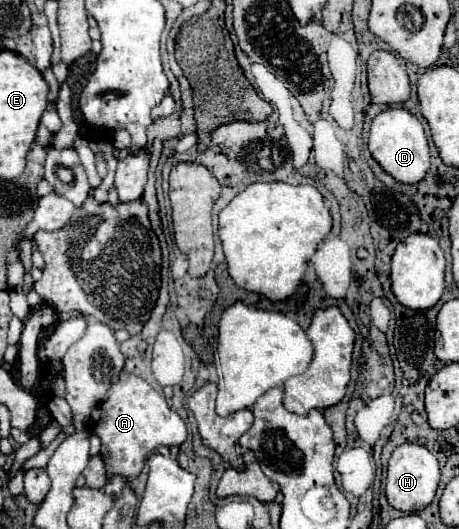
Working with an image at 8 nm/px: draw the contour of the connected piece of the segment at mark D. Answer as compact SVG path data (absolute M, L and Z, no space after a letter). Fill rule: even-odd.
M387 108L375 116L369 134L369 152L377 164L401 184L417 184L429 170L429 146L423 124L403 108Z

